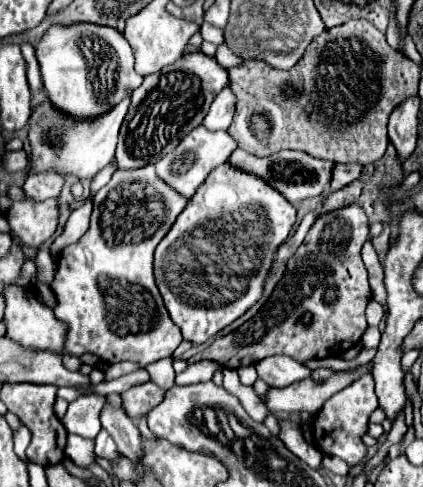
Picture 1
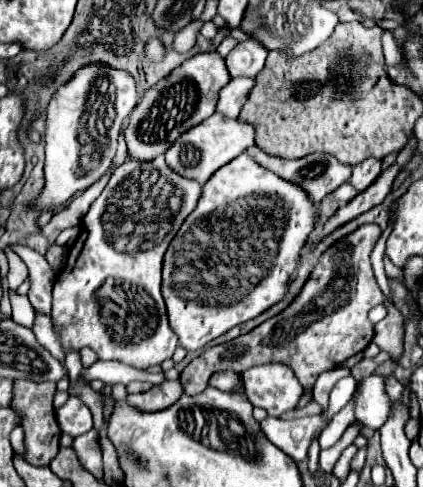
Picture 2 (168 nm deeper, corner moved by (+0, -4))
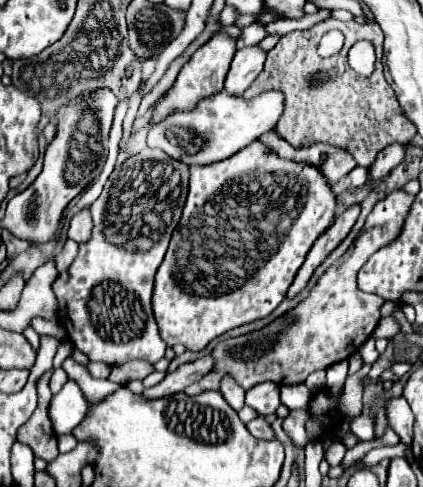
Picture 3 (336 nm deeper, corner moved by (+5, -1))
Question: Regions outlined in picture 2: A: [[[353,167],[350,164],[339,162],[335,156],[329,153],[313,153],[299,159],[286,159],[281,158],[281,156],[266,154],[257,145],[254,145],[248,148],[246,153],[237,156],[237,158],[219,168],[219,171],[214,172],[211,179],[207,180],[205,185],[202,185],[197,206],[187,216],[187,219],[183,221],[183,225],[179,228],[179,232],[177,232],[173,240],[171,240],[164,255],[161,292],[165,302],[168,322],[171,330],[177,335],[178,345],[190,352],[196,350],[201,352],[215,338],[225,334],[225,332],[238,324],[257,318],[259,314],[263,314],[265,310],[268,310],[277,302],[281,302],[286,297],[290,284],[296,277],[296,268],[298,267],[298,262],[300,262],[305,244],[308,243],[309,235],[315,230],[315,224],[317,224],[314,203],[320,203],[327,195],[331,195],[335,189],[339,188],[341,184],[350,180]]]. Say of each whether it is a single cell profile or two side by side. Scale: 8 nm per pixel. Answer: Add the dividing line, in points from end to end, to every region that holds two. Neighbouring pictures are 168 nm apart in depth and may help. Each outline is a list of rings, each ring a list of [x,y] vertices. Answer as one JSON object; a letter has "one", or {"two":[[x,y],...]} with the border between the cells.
{"A":{"two":[[246,153],[270,171],[297,183],[307,193],[313,203]]}}

